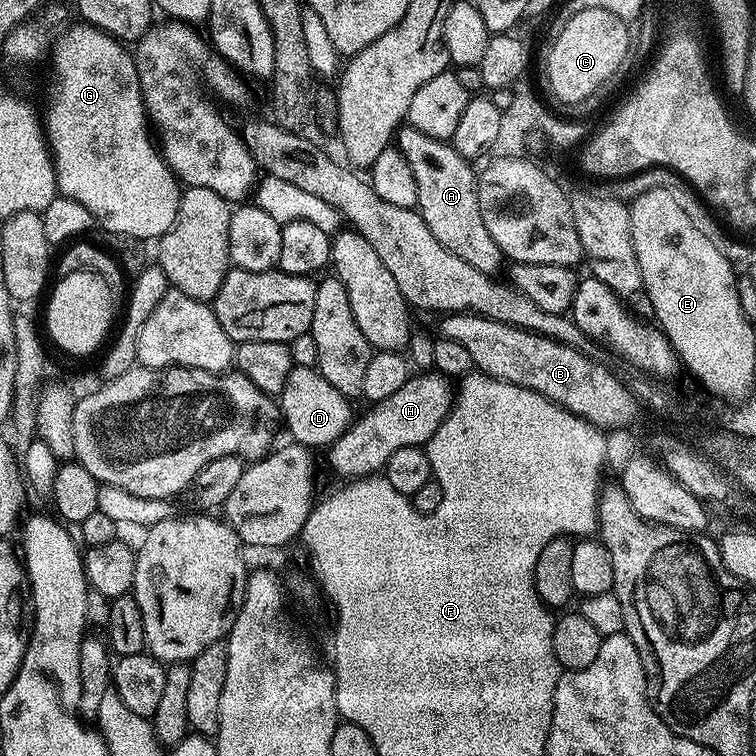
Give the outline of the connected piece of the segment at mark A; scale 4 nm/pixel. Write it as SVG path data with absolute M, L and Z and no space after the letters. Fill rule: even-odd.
M404 126L395 133L395 147L410 162L410 170L414 170L414 183L418 186L418 202L416 208L420 217L430 226L430 234L450 250L450 254L458 254L462 262L470 262L474 270L482 270L496 274L502 261L502 253L498 242L490 238L490 230L486 230L486 222L482 222L482 210L478 206L476 193L477 173L472 173L473 165L452 149L451 143L430 138L430 134L422 134L422 130Z

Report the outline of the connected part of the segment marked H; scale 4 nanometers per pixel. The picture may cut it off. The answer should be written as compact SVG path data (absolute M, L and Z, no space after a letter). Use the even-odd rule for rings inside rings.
M427 370L421 376L409 375L406 386L402 386L390 398L375 401L364 413L357 415L346 431L327 449L328 464L340 476L345 476L345 481L359 480L361 477L377 475L390 462L390 454L402 450L402 446L415 448L427 445L429 438L442 426L449 409L452 408L454 399L454 384L447 376L441 376L435 370Z

